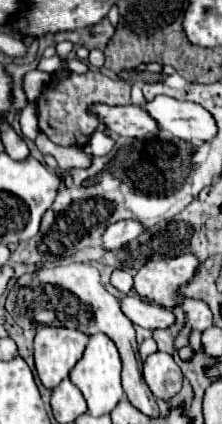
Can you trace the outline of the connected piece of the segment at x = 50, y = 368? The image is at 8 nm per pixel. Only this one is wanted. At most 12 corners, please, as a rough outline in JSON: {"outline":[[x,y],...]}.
{"outline":[[38,325],[40,381],[56,387],[84,353],[88,335]]}

